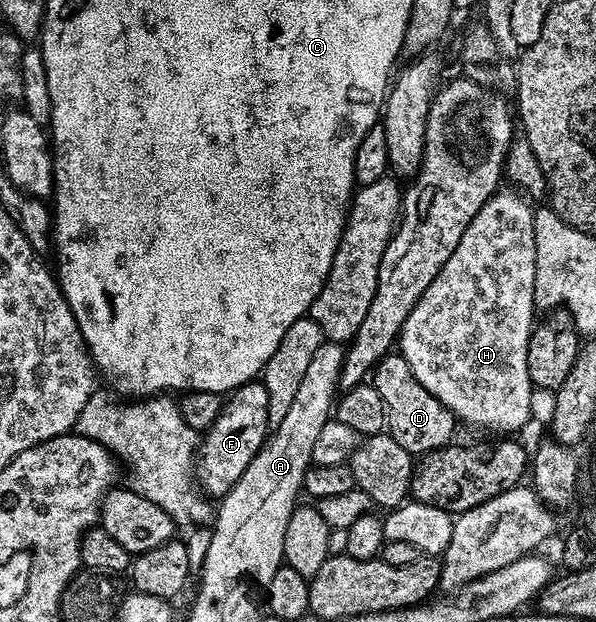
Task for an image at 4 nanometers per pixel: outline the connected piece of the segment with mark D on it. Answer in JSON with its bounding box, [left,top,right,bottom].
[373,353,457,457]

